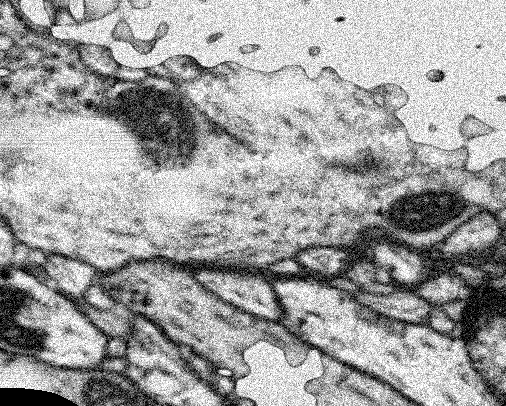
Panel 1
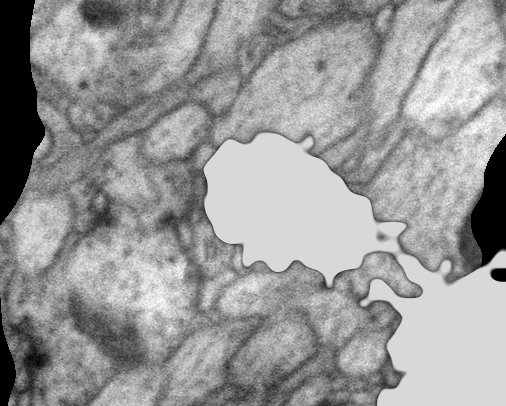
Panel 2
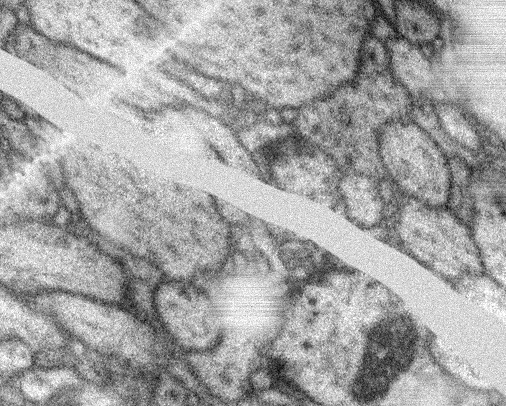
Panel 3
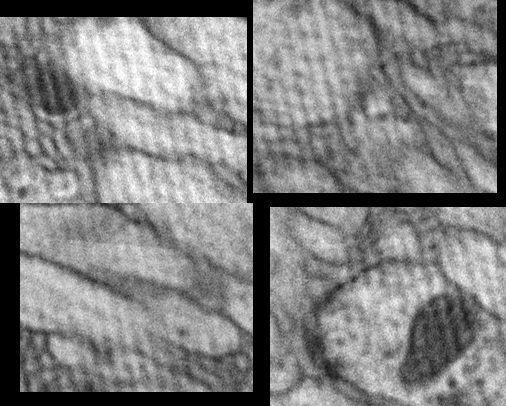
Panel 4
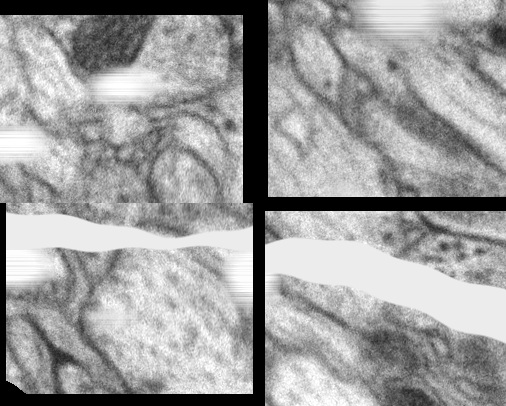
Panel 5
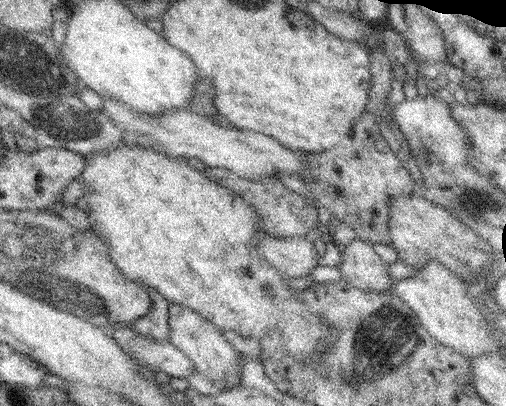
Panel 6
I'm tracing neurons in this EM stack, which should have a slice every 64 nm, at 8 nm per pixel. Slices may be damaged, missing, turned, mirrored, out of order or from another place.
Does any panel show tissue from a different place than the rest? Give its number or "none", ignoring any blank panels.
1

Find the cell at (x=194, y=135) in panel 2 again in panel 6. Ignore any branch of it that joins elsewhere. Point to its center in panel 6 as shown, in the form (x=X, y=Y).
(x=205, y=343)

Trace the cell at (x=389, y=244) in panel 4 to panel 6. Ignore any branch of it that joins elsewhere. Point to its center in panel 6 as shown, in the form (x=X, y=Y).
(x=360, y=264)

